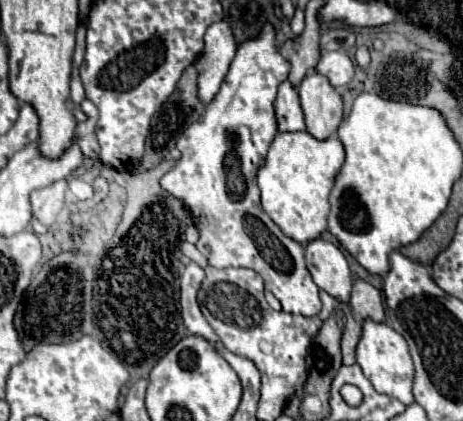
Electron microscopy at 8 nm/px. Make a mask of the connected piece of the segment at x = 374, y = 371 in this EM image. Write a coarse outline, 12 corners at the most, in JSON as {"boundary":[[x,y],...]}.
{"boundary":[[366,321],[358,365],[378,393],[412,399],[408,343]]}

